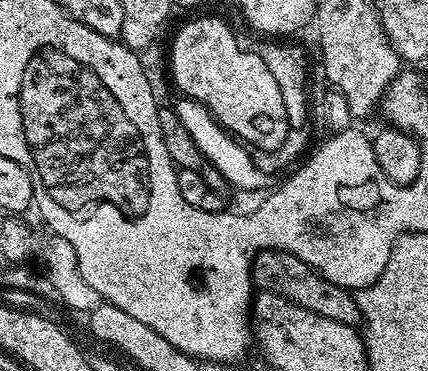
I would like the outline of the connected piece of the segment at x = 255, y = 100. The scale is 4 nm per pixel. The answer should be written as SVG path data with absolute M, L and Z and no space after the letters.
M192 19L180 32L176 35L176 40L172 43L172 59L170 55L170 79L173 84L176 83L181 87L185 96L191 97L199 102L202 106L207 107L209 111L215 116L217 123L219 123L224 130L231 133L236 139L243 141L249 148L255 149L257 147L260 151L276 151L288 139L290 128L288 125L288 118L286 117L286 105L282 105L282 92L278 90L278 81L274 81L274 76L270 74L270 69L266 69L266 61L262 61L262 57L258 57L255 49L243 51L240 48L240 43L236 40L236 35L223 23L220 19Z

